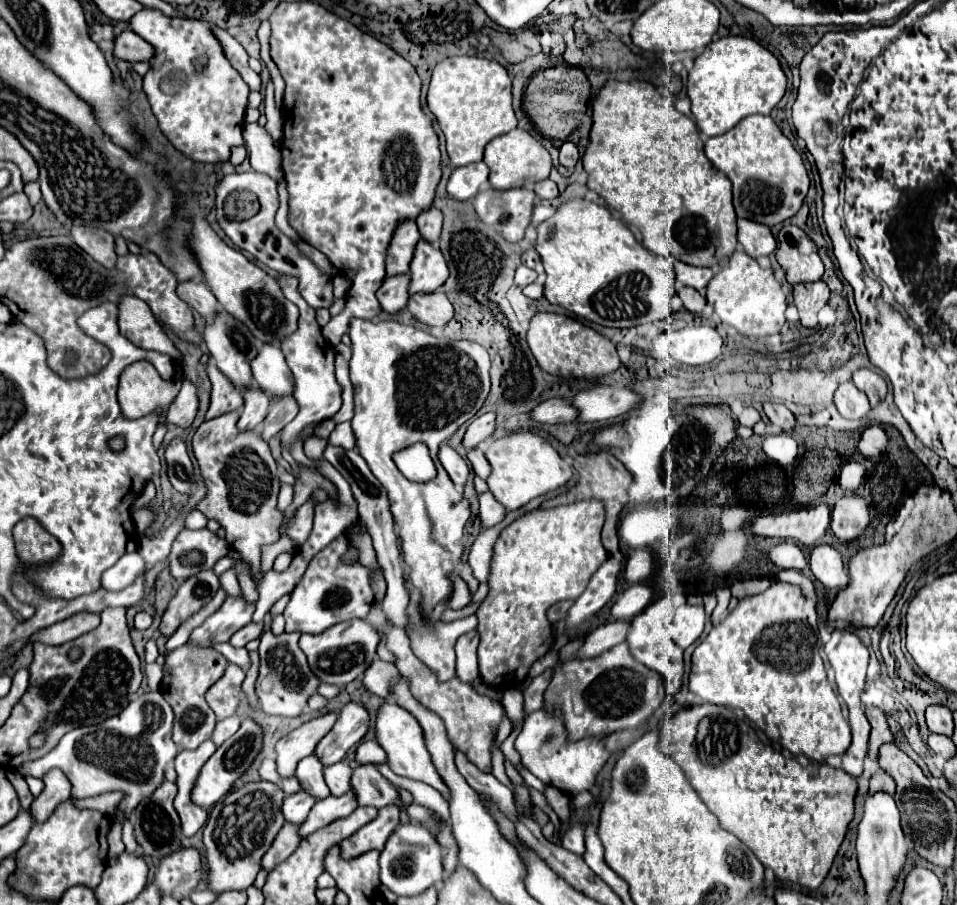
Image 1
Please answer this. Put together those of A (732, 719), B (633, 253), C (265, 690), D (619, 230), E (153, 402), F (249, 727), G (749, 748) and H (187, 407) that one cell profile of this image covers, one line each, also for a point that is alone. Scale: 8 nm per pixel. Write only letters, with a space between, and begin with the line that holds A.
A G
B D
C
E
F
H

